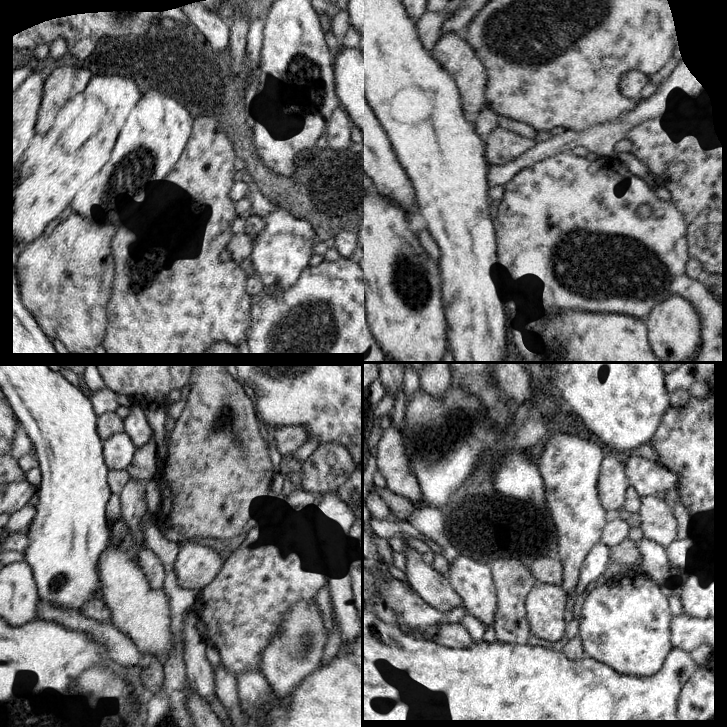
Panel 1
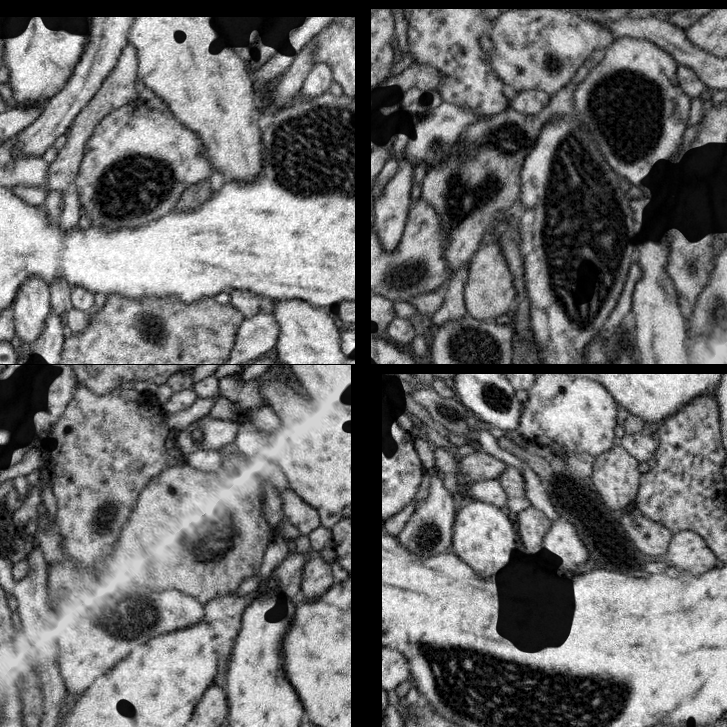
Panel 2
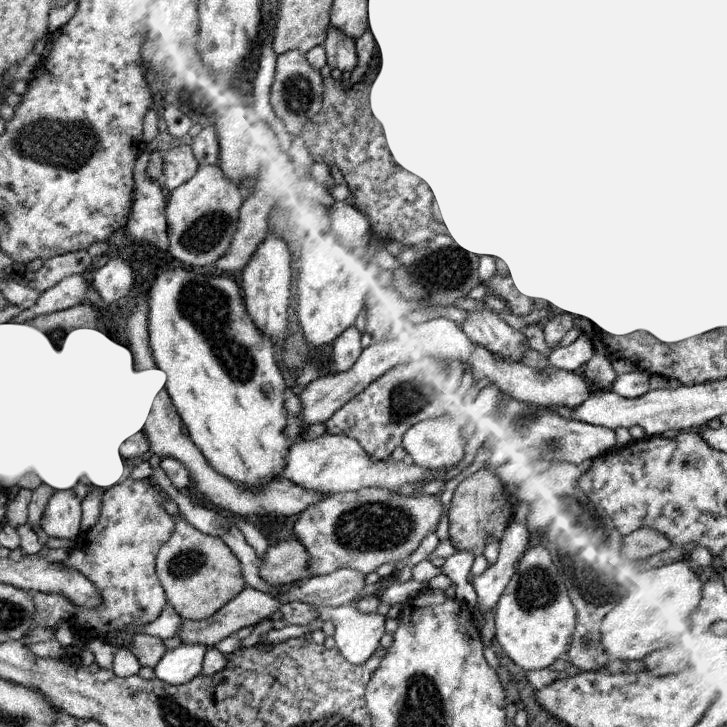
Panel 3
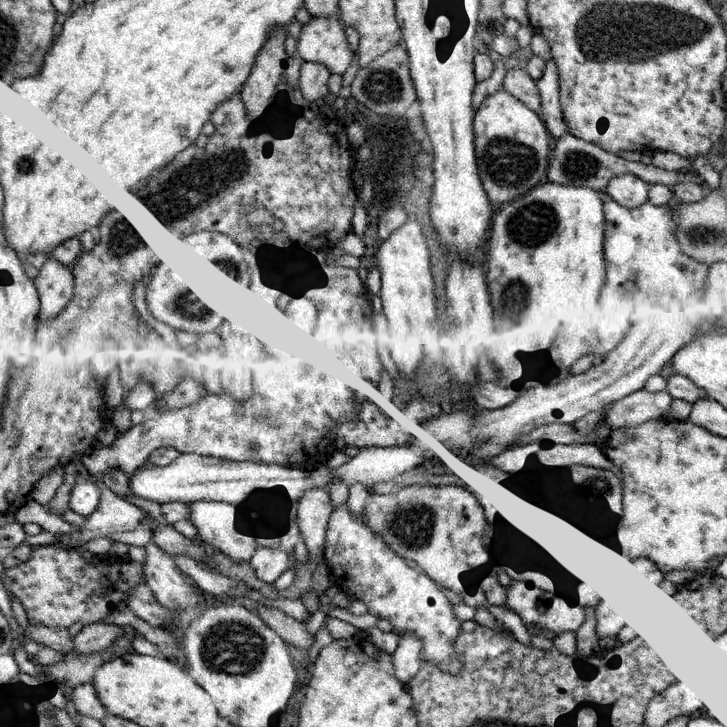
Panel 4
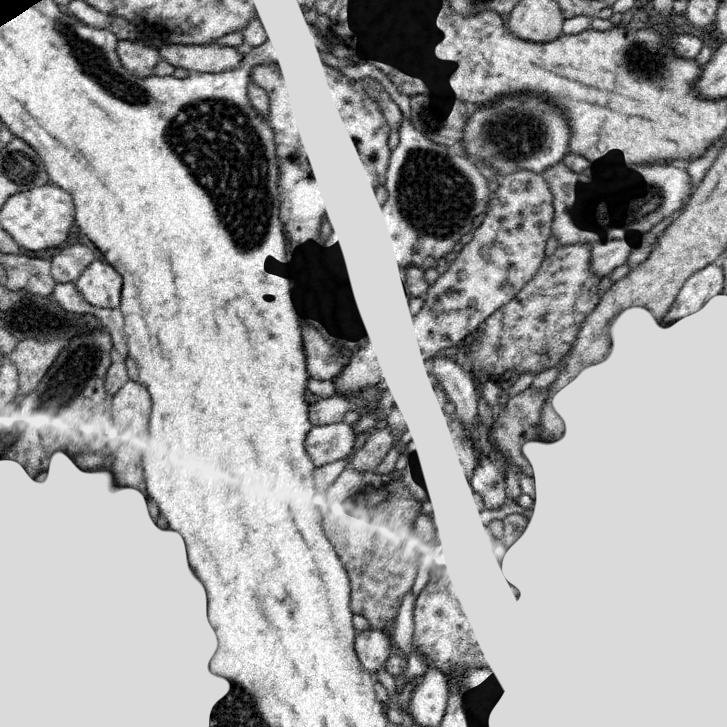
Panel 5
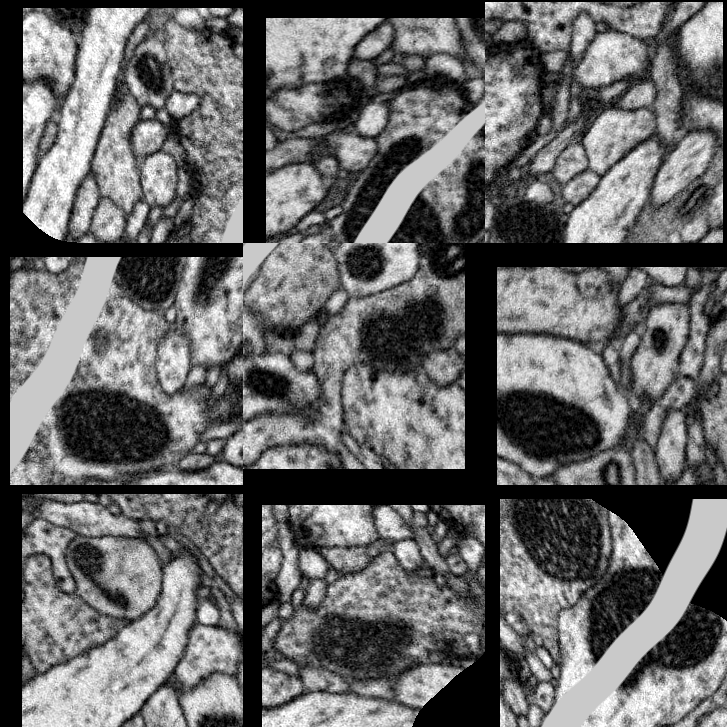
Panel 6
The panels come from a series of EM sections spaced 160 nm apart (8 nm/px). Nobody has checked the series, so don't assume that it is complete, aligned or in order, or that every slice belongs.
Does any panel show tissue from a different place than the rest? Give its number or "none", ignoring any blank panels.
none

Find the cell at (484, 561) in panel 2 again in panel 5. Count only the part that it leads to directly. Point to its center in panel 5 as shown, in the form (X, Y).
(38, 219)

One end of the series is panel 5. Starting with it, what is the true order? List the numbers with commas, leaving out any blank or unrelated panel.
5, 2, 1, 4, 3, 6

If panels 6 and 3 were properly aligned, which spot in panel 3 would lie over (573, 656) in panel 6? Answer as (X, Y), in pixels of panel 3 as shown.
(403, 657)

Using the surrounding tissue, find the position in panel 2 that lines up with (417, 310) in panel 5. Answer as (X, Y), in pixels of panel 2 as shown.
(695, 66)

